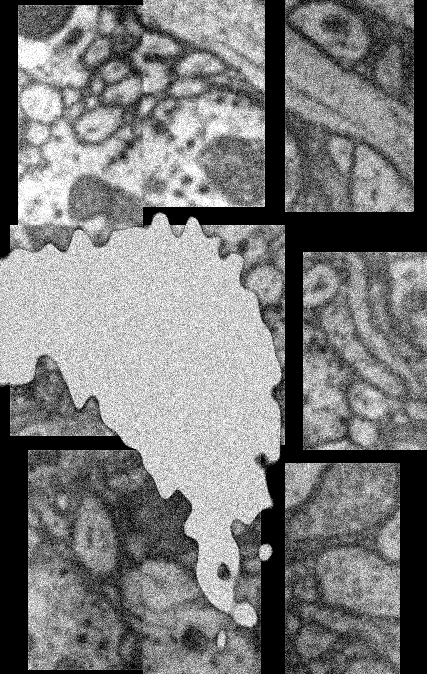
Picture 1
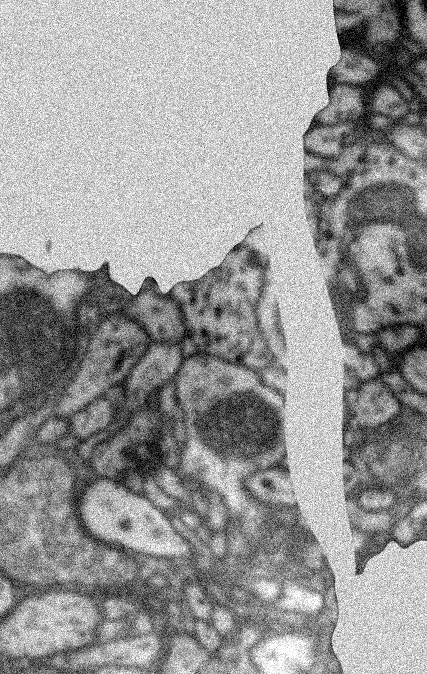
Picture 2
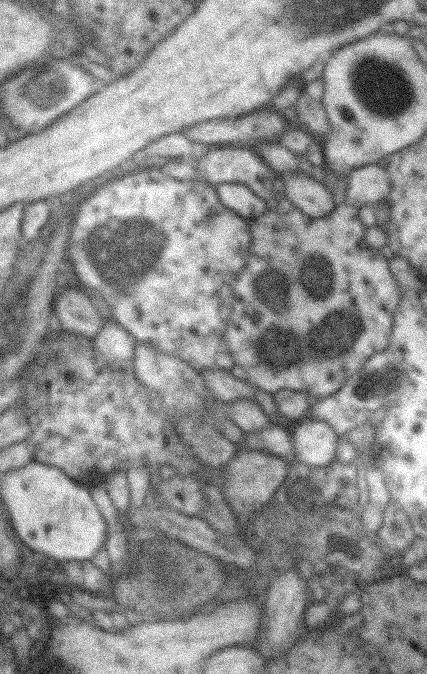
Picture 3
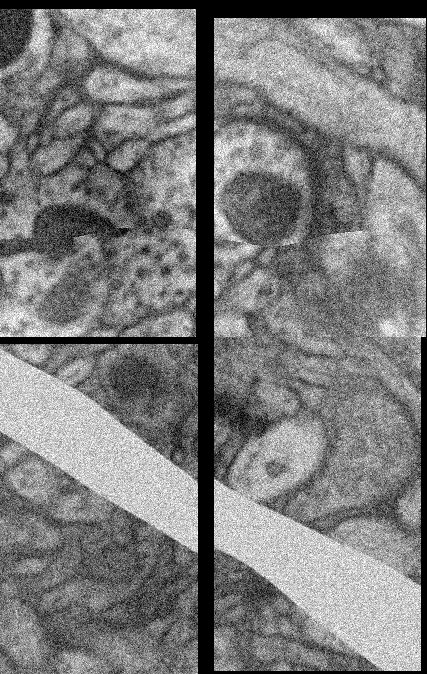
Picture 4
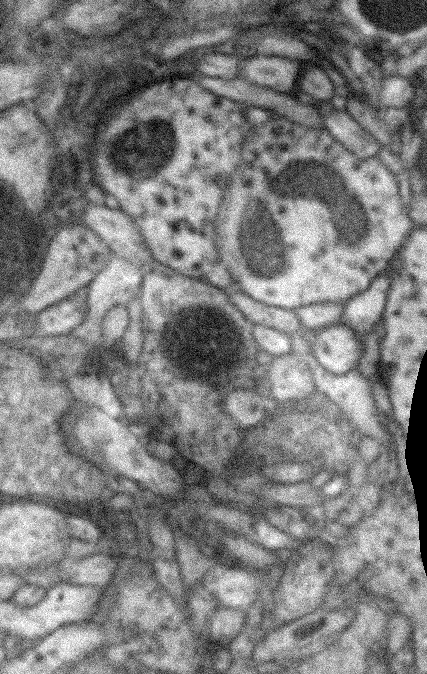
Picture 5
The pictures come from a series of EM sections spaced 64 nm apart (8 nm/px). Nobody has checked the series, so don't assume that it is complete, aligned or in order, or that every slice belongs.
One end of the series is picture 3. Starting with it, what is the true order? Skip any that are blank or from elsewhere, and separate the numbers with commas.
3, 1, 4, 2, 5

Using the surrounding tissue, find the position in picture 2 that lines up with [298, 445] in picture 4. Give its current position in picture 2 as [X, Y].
[99, 506]

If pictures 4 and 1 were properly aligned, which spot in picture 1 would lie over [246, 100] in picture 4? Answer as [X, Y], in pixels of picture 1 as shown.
[226, 72]

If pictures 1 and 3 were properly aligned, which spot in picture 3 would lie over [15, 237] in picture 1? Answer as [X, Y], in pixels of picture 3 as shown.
[374, 337]

